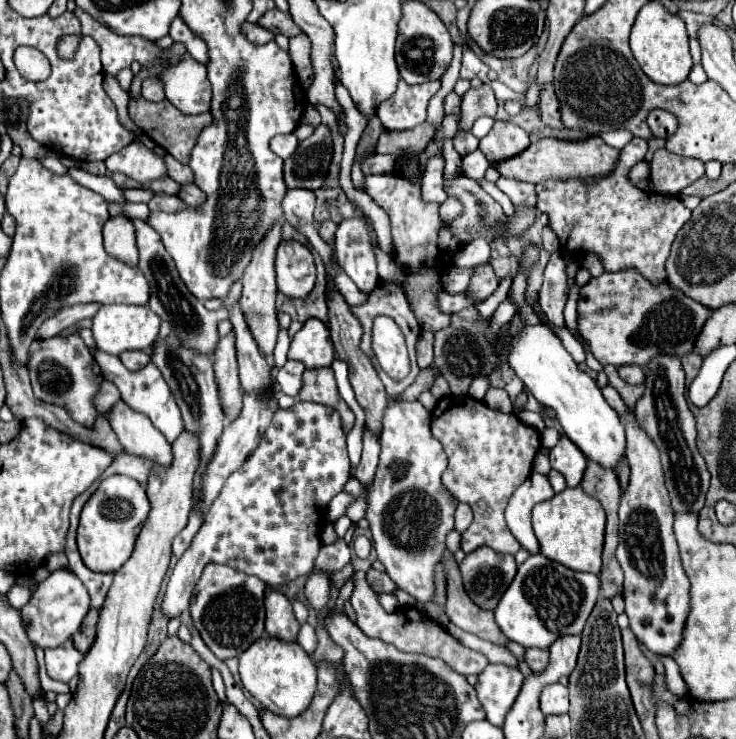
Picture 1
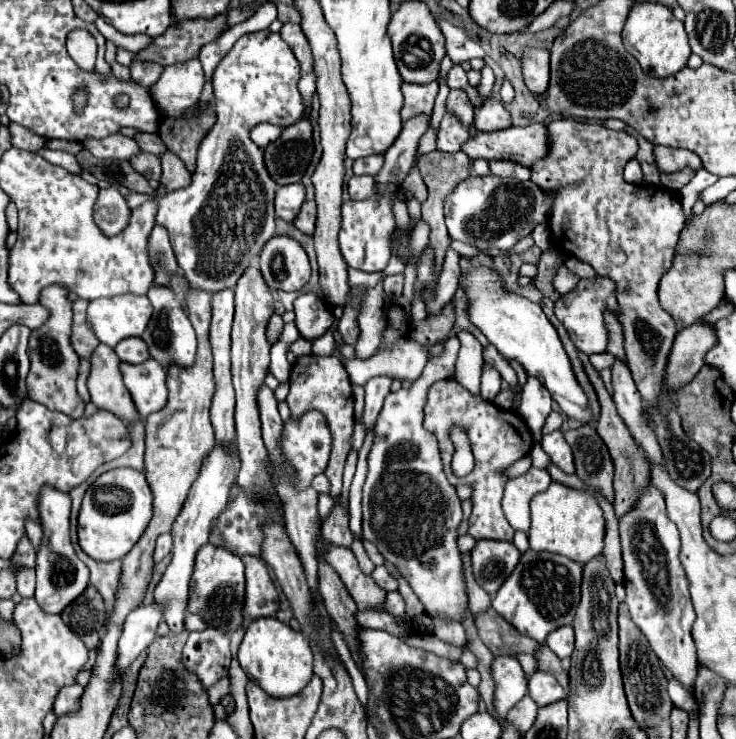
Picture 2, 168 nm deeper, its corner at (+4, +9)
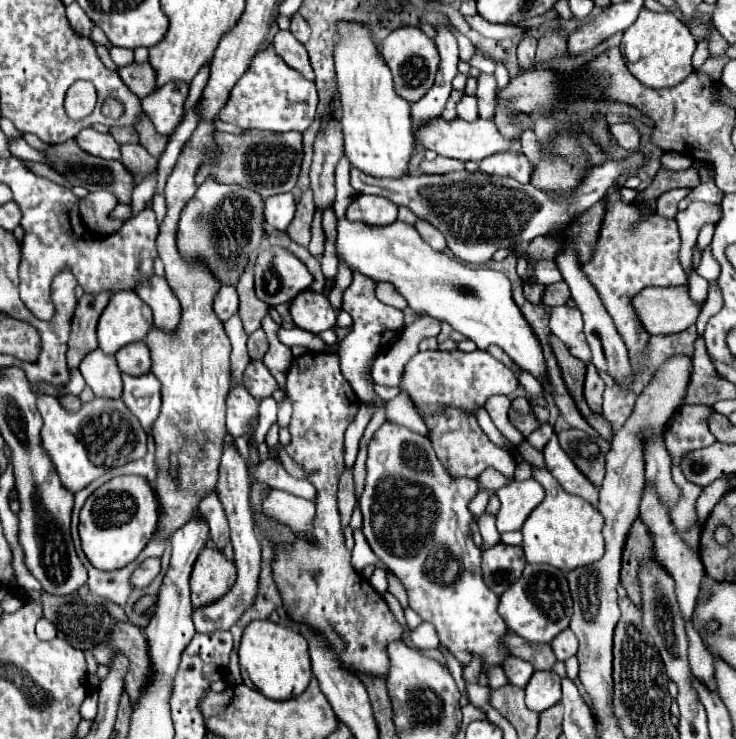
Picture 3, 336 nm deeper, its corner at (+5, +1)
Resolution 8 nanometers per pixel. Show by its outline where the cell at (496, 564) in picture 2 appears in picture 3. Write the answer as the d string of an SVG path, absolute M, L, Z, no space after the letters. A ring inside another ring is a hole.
M500 542L482 552L484 582L498 596L520 578L524 566L526 558L520 546L508 546Z

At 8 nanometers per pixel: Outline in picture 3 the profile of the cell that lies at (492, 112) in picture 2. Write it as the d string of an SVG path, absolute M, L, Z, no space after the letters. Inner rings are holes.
M480 74L478 76L478 110L480 110L480 118L484 120L492 120L496 114L496 80L494 76L488 74Z

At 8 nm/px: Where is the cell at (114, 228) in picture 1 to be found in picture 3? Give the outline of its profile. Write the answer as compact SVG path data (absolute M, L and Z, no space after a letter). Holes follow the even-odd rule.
M74 186L72 192L79 198L82 198L80 212L82 212L82 218L86 220L86 226L92 232L108 236L108 234L114 234L124 224L124 220L118 220L118 218L110 216L112 210L118 204L116 198L114 198L114 194L108 194L106 190L90 192L88 194L89 191L82 186Z

